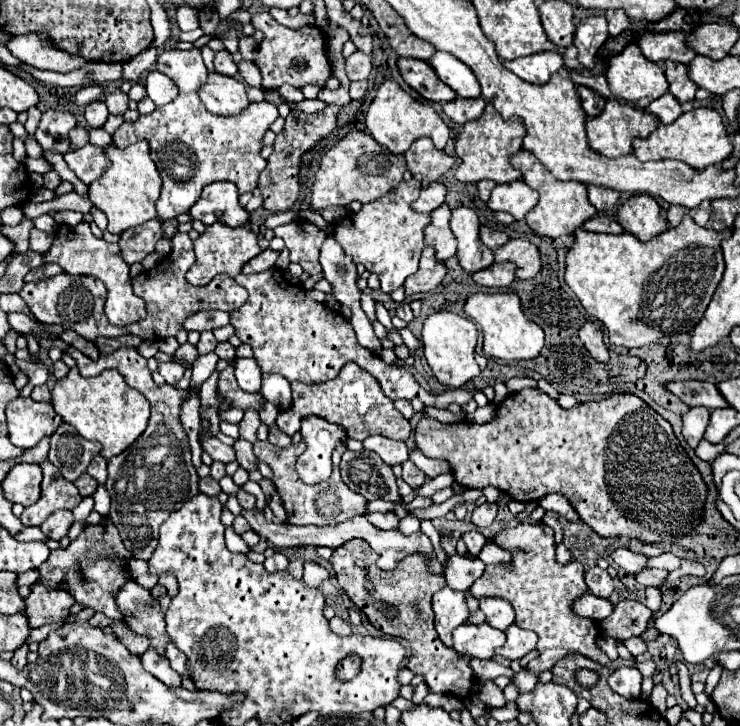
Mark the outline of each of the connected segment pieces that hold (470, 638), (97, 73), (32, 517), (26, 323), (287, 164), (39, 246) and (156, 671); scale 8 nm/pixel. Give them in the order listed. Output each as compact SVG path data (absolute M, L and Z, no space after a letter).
M488 622L472 626L462 624L454 630L454 650L458 654L470 654L472 658L488 660L494 656L496 648L504 646L506 634L492 628Z
M88 62L84 66L80 66L78 70L60 74L60 72L50 72L50 70L38 70L34 66L28 64L20 64L20 68L28 74L32 74L36 80L44 82L44 84L52 84L52 86L88 86L88 84L106 84L106 82L114 82L114 80L122 80L122 64L96 64L96 62Z
M44 460L40 466L44 470L42 496L36 504L24 508L24 512L20 516L20 520L28 526L40 526L52 512L62 510L62 508L72 510L82 500L78 488L72 482L64 480L60 470L50 460Z
M8 312L6 316L8 316L8 324L10 324L10 328L14 328L16 332L20 332L20 334L36 332L36 322L30 320L28 316L24 316L24 314L16 314L16 312Z
M326 106L322 112L316 114L304 114L304 112L290 112L286 116L286 124L282 134L276 136L274 142L274 152L268 158L268 166L264 168L264 172L260 174L260 182L258 182L258 190L262 194L264 200L264 208L268 212L286 212L290 210L298 196L300 196L300 164L302 164L302 156L312 150L320 140L328 138L332 132L336 130L336 112Z
M32 230L29 238L29 249L37 253L46 253L54 240L53 234L46 234L46 232L40 232L40 230Z
M148 648L140 658L142 658L144 668L146 668L152 676L156 676L158 680L162 680L164 684L180 686L180 674L170 668L166 656L160 656L154 648Z

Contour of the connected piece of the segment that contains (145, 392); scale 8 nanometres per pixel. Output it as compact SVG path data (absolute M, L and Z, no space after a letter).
M120 346L116 352L100 356L98 360L90 360L82 352L78 352L76 348L70 348L68 354L76 358L76 364L78 364L82 376L96 376L96 374L100 374L104 370L118 370L126 378L126 384L132 386L132 388L136 388L148 400L148 404L150 404L152 416L150 416L146 432L130 448L126 448L122 454L118 454L118 456L114 456L114 458L108 460L108 484L106 484L106 490L108 490L108 494L112 498L112 508L110 508L110 514L108 514L110 520L118 528L118 532L122 536L122 542L130 550L130 554L134 558L140 558L140 560L148 562L150 556L152 556L152 552L158 546L158 528L160 528L160 524L174 510L178 510L186 500L192 500L194 496L198 496L198 480L200 478L198 478L196 468L194 468L194 464L190 460L188 438L186 438L186 434L184 434L184 430L180 426L180 404L188 396L188 390L176 390L170 384L168 386L154 384L152 372L146 366L146 358L142 358L136 348Z

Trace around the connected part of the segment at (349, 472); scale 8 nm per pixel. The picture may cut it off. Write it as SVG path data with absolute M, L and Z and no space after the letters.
M346 450L342 454L340 470L342 470L344 484L350 490L362 494L366 500L382 498L382 500L396 502L400 498L392 468L386 466L380 460L380 456L376 456L370 450L364 450L360 454Z

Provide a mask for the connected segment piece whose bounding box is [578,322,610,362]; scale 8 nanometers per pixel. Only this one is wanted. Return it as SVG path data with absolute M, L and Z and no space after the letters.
M586 322L582 328L580 328L580 340L582 340L582 344L586 346L586 350L592 354L592 358L596 360L596 362L608 362L608 348L606 348L606 344L604 344L604 340L602 340L602 330L600 330L600 326L598 324L594 324L594 322Z

